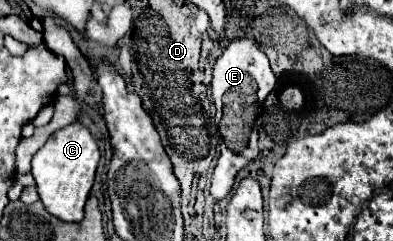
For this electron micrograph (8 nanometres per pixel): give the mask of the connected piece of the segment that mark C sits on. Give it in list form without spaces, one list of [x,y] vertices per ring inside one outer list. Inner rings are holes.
[[[72,123],[64,129],[58,129],[54,135],[50,135],[50,139],[32,159],[32,175],[36,179],[38,197],[50,215],[66,223],[82,221],[84,203],[94,185],[98,161],[100,161],[98,145],[84,125]]]

